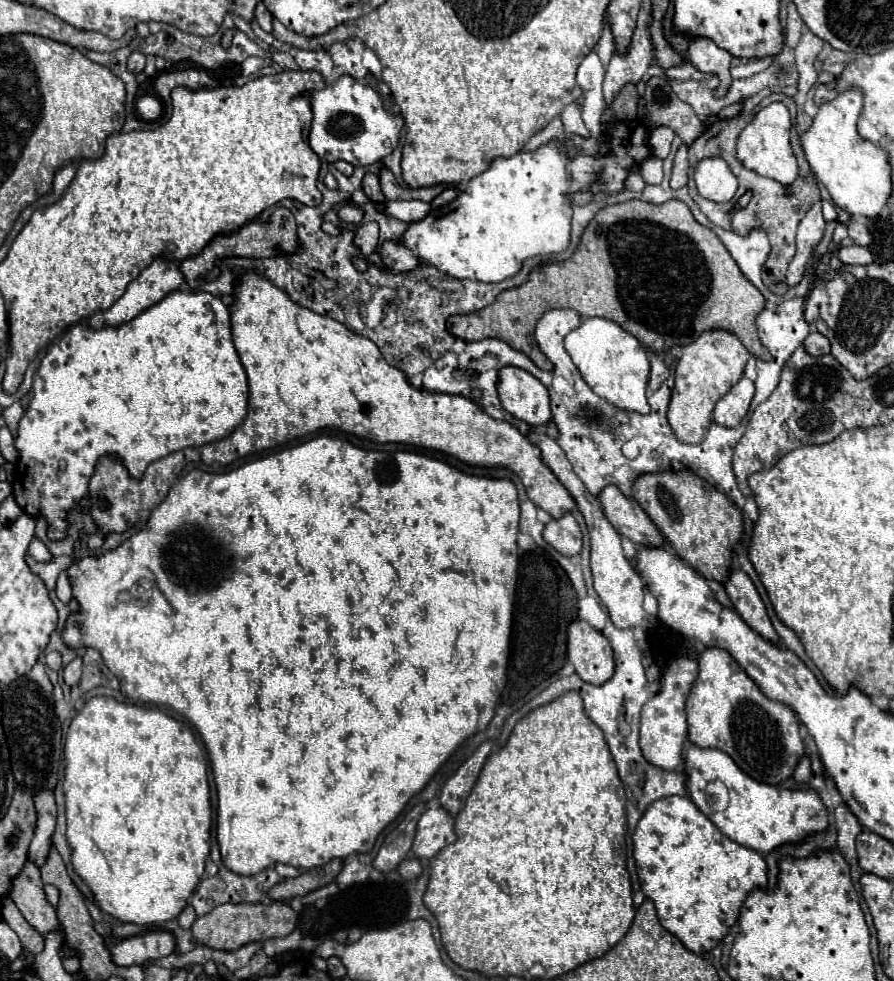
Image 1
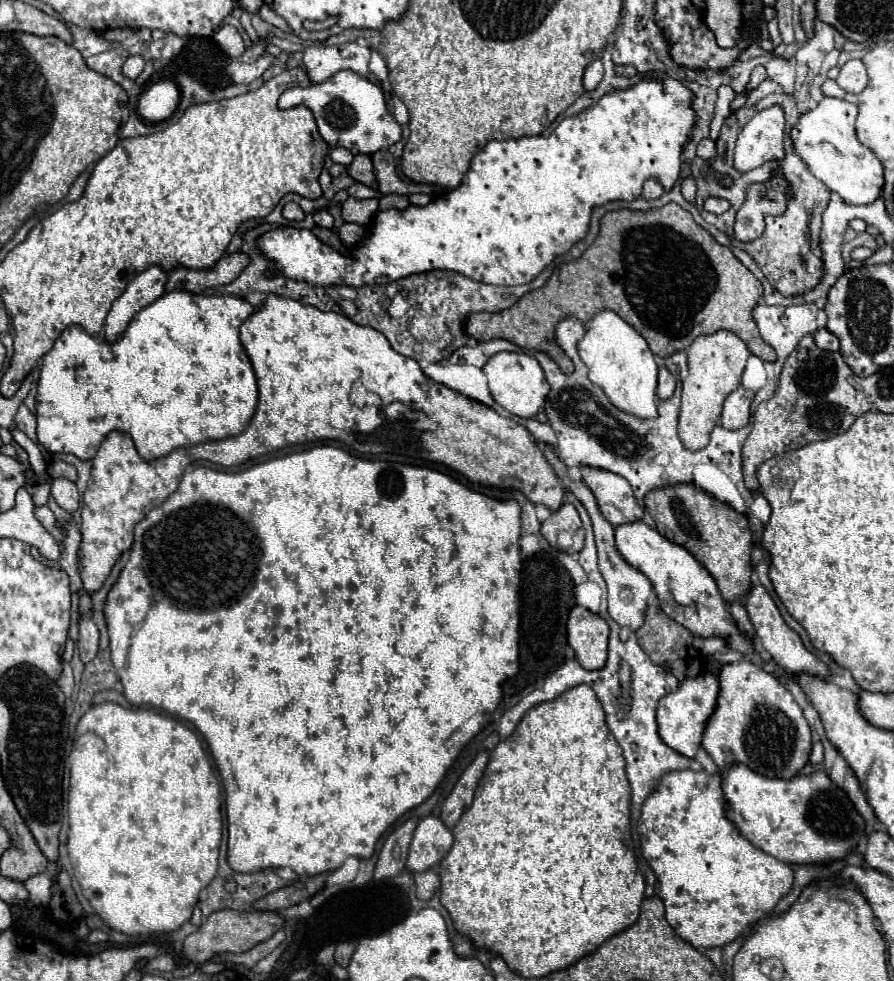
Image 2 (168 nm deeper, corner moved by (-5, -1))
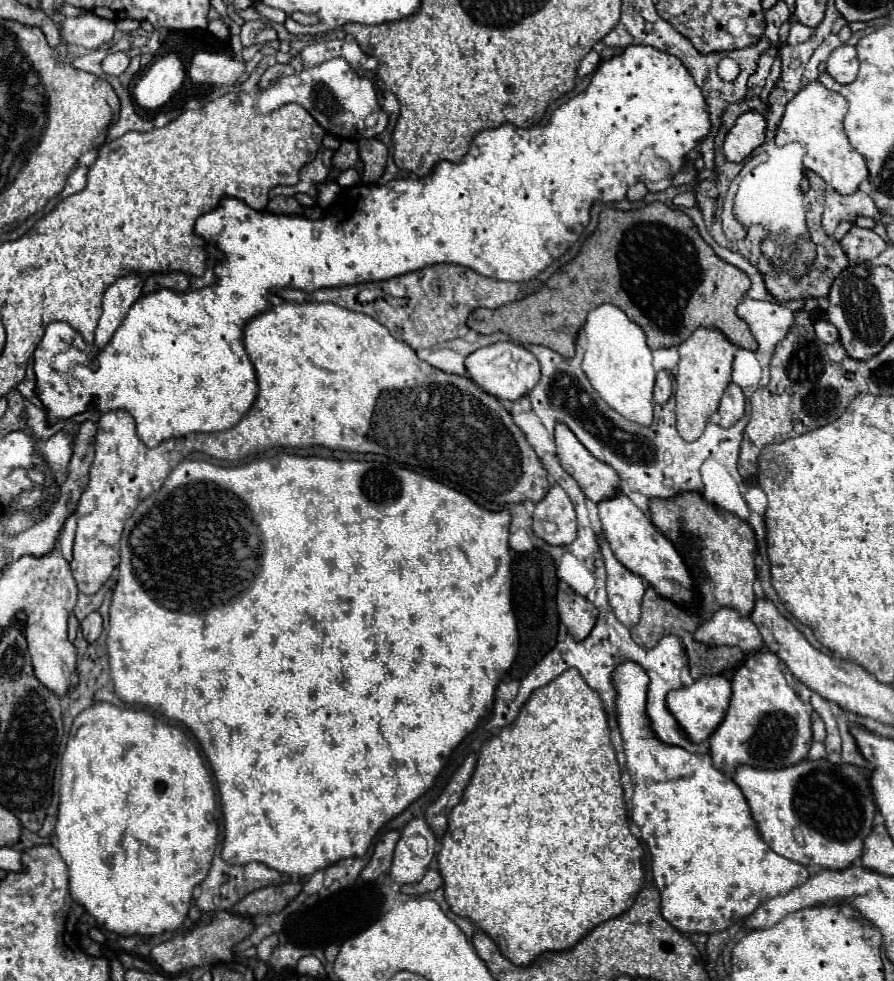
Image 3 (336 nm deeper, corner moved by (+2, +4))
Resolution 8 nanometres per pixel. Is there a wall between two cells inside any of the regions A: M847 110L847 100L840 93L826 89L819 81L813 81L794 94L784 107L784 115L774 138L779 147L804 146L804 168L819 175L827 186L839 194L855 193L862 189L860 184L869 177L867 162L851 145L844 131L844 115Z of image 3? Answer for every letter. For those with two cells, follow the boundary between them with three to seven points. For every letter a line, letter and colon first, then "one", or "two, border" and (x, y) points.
A: one

